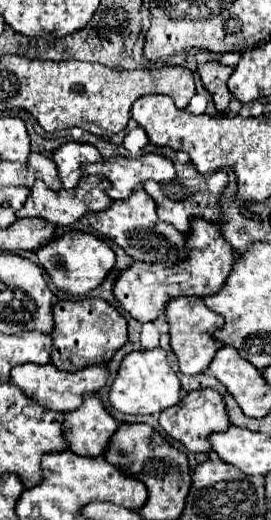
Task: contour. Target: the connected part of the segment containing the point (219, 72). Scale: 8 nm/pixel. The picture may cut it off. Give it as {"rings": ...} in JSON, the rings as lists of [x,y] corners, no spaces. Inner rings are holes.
{"rings":[[[209,61],[209,63],[199,65],[201,81],[203,81],[205,89],[209,91],[209,95],[213,97],[213,103],[219,113],[227,109],[229,99],[231,99],[231,93],[227,89],[227,79],[231,77],[231,73],[233,73],[233,67],[225,67],[217,61]]]}

